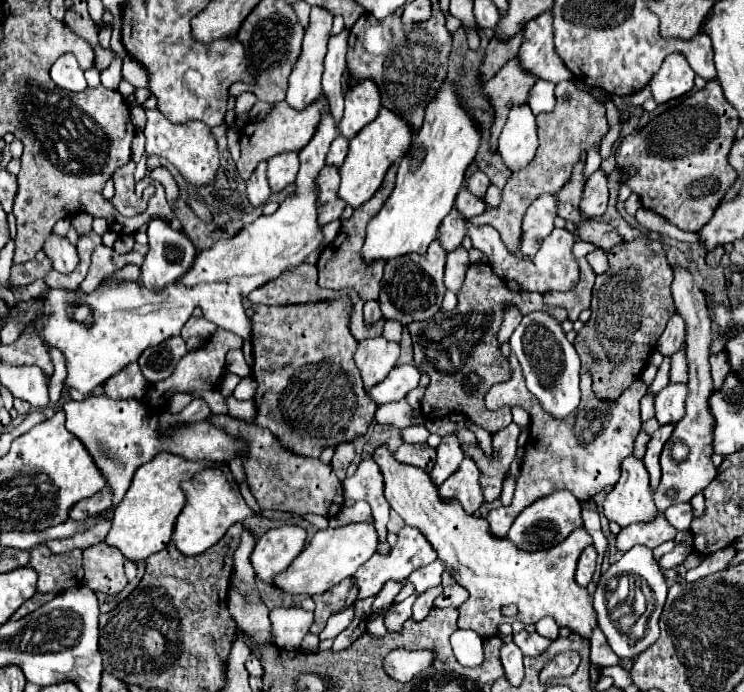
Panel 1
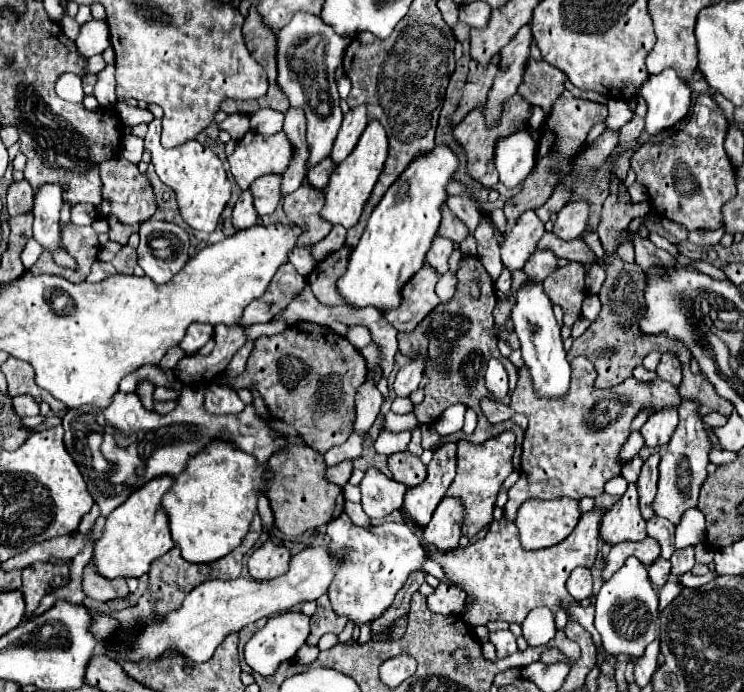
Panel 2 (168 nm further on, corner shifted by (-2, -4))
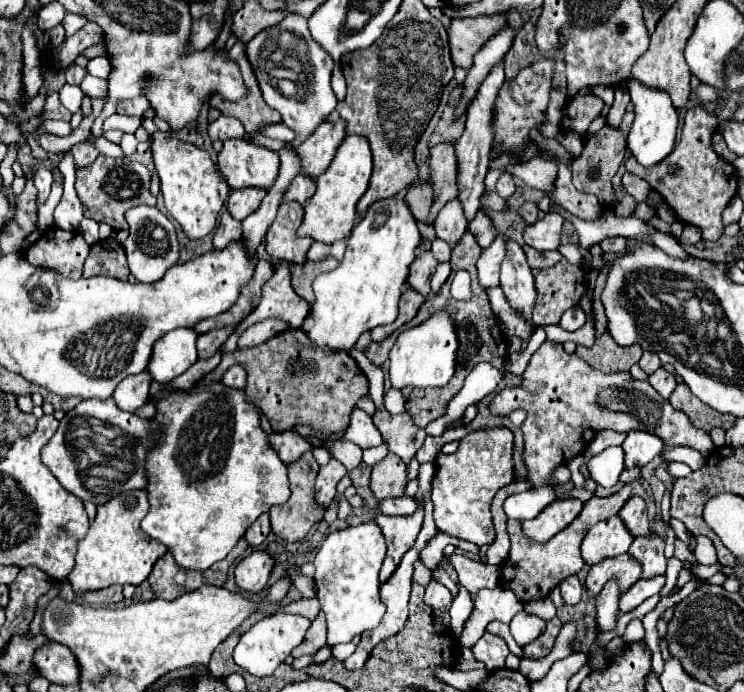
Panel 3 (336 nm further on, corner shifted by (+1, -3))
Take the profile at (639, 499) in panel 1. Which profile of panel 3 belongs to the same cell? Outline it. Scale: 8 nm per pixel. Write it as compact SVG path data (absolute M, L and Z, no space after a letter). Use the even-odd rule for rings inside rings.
M612 516L588 530L582 542L582 558L586 564L596 564L608 556L624 554L630 548L632 540L634 536L626 528L626 522L620 516Z

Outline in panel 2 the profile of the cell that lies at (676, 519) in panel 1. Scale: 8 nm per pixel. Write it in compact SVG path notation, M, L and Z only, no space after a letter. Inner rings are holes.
M653 517L647 523L647 535L653 537L661 545L661 557L671 559L675 547L673 547L673 533L675 525L671 521L665 521L663 517Z

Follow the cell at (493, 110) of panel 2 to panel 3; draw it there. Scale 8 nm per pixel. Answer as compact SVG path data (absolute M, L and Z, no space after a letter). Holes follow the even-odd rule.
M498 62L490 74L486 76L486 80L482 82L482 86L478 88L478 94L474 98L474 102L468 108L468 120L466 120L466 128L456 144L456 152L458 152L458 166L460 166L460 180L458 180L458 188L460 194L458 198L462 200L462 206L466 208L466 218L472 220L474 214L480 210L480 196L484 192L484 178L488 174L488 164L490 164L490 148L492 148L492 138L494 138L494 104L498 100L500 88L504 84L504 64Z

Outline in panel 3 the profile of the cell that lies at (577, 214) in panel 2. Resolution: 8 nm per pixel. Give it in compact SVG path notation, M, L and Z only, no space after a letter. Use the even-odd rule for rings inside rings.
M556 212L546 214L542 220L526 226L524 240L526 244L538 250L556 250L560 246L562 226L564 226L564 218L560 218L560 214Z

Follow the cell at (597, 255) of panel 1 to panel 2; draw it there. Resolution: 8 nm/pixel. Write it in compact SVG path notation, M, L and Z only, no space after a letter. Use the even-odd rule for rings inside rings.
M599 263L589 265L589 269L587 269L587 291L589 291L589 293L599 293L603 281L605 281L605 271L603 271L603 267L601 267Z

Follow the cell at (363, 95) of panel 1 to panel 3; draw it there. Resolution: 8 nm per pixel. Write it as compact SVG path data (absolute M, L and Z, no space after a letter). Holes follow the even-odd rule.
M338 120L322 124L322 128L318 128L318 132L310 136L310 140L296 146L302 158L304 174L318 178L322 172L326 172L344 138L346 138L346 120Z

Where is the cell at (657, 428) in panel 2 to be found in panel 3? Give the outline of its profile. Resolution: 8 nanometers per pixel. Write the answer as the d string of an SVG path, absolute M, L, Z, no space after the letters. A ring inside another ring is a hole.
M634 430L628 432L628 438L622 442L622 448L626 454L626 468L632 468L632 466L644 466L650 460L654 460L662 452L664 442L650 432Z

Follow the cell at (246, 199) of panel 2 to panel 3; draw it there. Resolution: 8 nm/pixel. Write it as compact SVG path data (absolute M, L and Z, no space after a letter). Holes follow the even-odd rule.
M226 210L222 216L220 216L220 226L214 234L214 248L226 248L230 242L238 240L242 236L242 222L240 220L234 220L230 216L230 212Z

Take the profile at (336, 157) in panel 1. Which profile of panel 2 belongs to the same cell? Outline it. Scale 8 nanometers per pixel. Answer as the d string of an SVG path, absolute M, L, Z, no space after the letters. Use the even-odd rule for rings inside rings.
M325 159L325 161L319 161L313 169L309 169L307 173L307 183L315 189L325 189L327 181L329 181L329 175L333 173L335 165L331 159Z

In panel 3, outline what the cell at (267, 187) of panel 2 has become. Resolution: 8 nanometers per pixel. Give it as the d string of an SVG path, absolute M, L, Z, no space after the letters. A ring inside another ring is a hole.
M244 188L244 190L232 190L228 198L228 210L236 220L244 220L252 212L258 210L262 198L266 196L264 188Z

